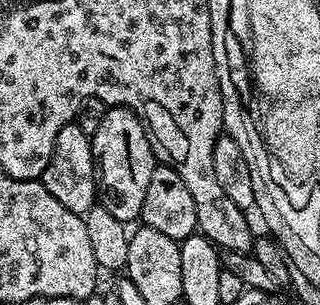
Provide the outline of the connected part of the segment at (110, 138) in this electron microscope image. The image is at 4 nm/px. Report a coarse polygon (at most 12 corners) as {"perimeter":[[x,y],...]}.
{"perimeter":[[107,108],[92,140],[102,206],[132,225],[158,165],[148,128]]}

